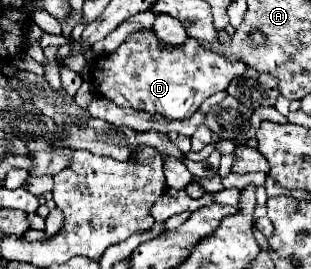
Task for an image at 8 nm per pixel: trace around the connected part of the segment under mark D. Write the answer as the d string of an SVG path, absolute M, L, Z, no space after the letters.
M138 31L138 33L132 33L114 53L106 53L106 55L94 59L92 81L96 81L96 83L92 83L92 85L98 91L98 95L110 99L118 107L132 107L132 109L140 109L146 113L158 113L168 119L188 119L194 111L200 109L204 99L208 99L210 95L218 93L218 91L226 91L230 81L236 77L242 77L246 73L246 69L248 69L246 63L228 61L224 55L220 55L212 49L206 49L196 39L188 39L184 43L184 47L172 49L172 47L160 43L160 39L156 37L154 31Z

